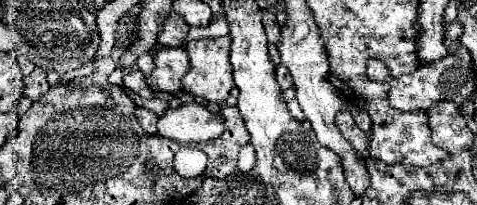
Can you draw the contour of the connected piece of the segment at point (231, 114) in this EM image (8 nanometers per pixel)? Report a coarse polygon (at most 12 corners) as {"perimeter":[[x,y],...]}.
{"perimeter":[[224,106],[226,130],[200,144],[208,154],[206,176],[226,178],[238,170],[236,156],[248,130],[234,106]]}

